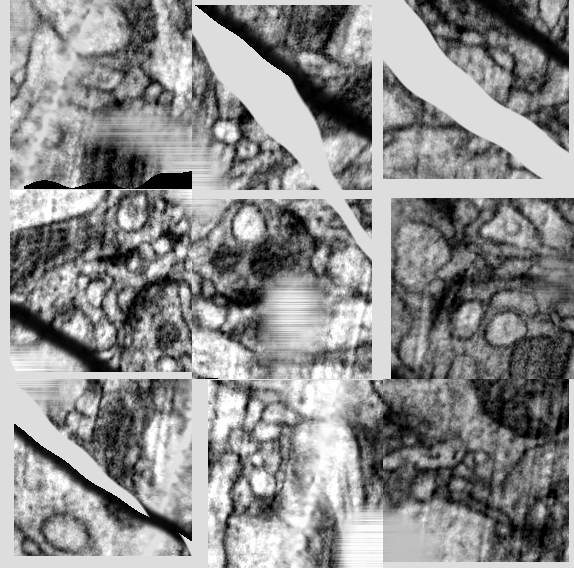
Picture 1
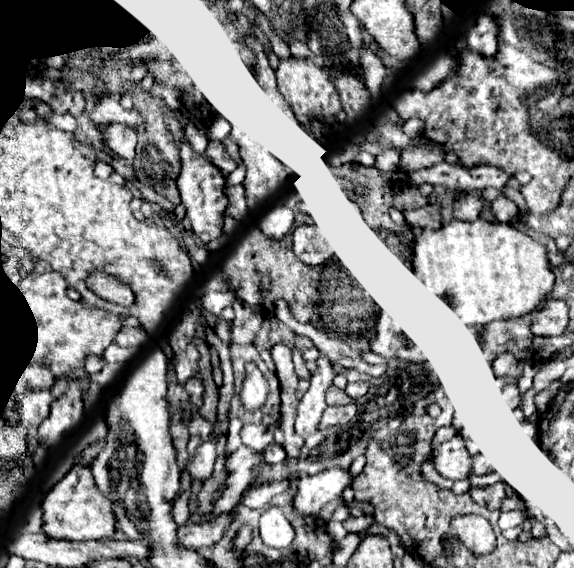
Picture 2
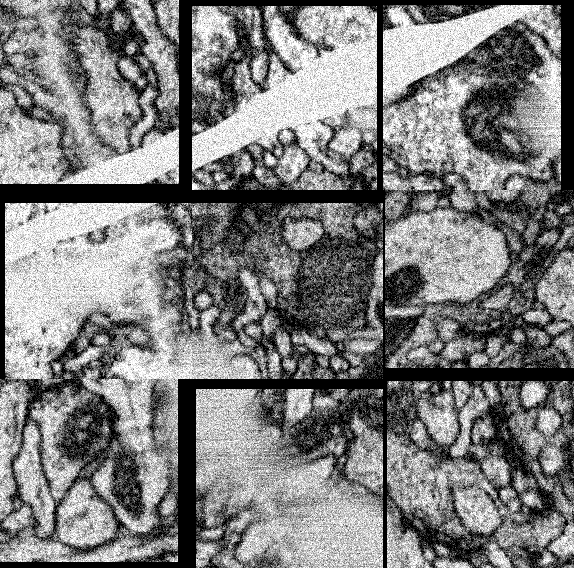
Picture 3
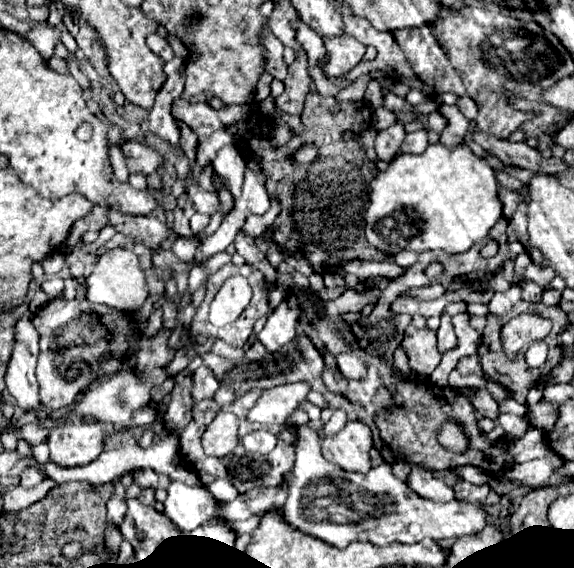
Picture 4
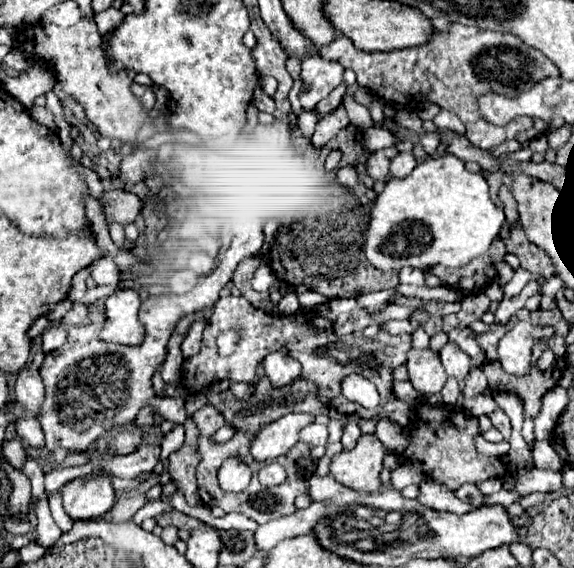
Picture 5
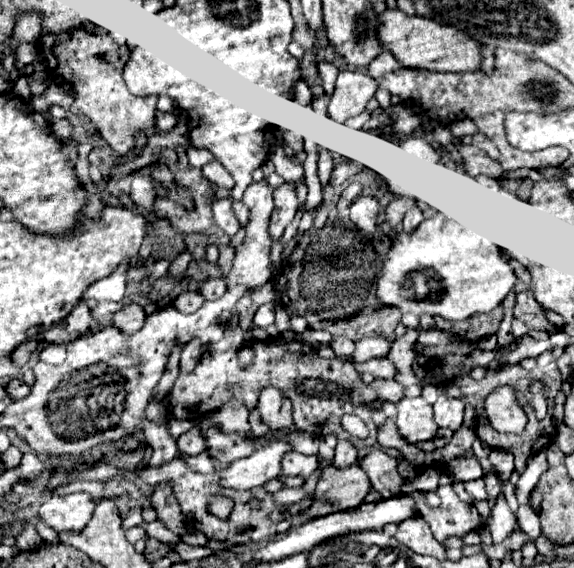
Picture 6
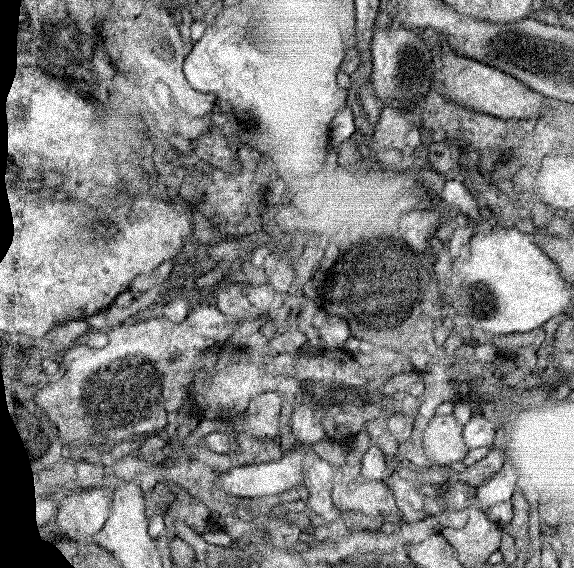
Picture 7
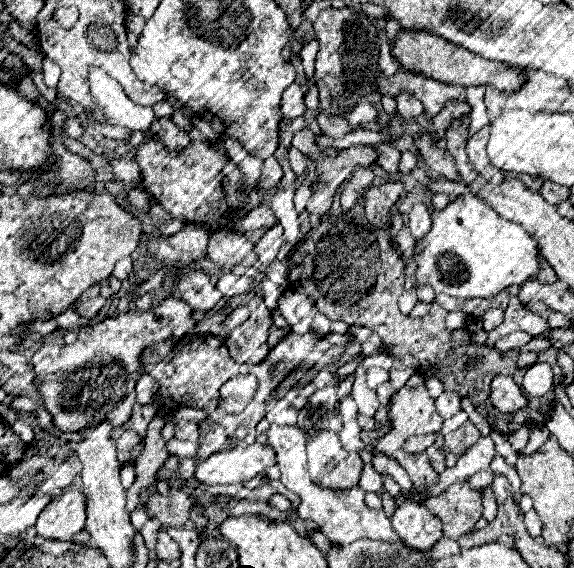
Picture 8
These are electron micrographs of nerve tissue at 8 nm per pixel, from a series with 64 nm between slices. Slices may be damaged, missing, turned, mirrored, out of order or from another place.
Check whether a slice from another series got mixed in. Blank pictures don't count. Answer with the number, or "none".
none

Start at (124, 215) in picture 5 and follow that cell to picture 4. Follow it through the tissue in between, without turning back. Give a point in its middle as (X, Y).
(141, 159)

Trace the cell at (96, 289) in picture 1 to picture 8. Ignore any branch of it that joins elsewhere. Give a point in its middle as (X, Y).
(449, 404)

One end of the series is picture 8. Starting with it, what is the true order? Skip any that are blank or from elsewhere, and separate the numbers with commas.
8, 7, 6, 5, 4, 3, 2, 1

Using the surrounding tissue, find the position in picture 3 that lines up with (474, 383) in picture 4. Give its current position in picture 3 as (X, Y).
(491, 455)

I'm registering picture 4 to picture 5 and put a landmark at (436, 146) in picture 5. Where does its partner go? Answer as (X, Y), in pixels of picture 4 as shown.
(447, 130)

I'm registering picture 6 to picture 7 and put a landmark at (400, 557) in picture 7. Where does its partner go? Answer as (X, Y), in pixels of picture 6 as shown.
(381, 536)

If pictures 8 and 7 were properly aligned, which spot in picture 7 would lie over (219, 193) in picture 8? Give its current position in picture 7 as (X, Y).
(262, 207)

